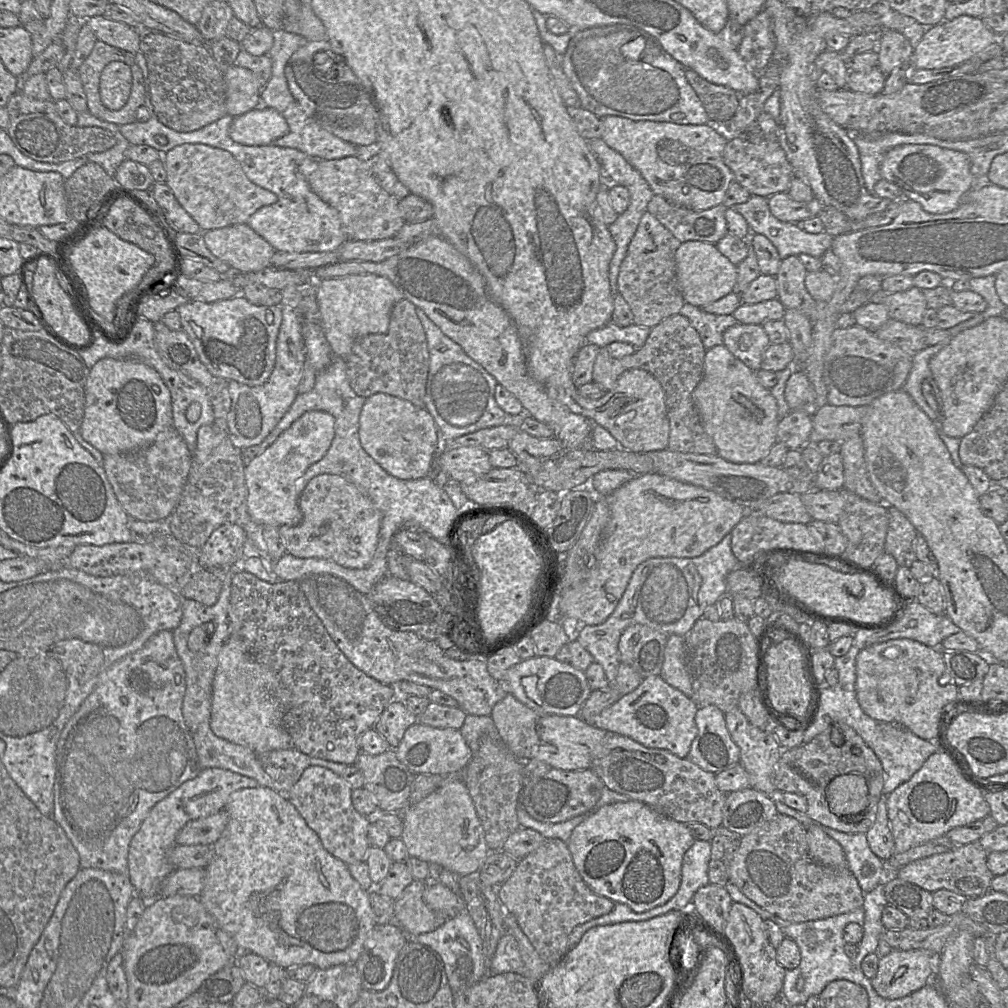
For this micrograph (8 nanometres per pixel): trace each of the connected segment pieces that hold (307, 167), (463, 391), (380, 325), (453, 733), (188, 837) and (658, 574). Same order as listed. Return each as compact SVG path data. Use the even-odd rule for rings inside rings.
M138 51L134 58L135 63L142 70L145 89L144 105L150 114L150 119L147 122L135 121L120 126L120 132L130 145L148 145L163 155L181 144L205 144L230 152L252 183L272 192L277 197L275 203L258 209L247 221L247 225L265 239L275 251L334 252L347 240L338 212L322 201L308 184L308 177L315 170L318 160L294 148L273 145L247 146L235 142L229 134L234 117L228 114L192 132L177 132L167 127L158 119L151 101L149 72L145 56ZM156 135L164 135L168 143L160 145L155 139Z
M416 308L416 314L426 335L429 354L425 409L435 421L441 442L512 422L511 416L496 403L496 379L444 335L422 309Z
M356 274L325 279L315 289L319 322L335 356L345 358L353 344L370 334L388 331L392 308L404 299L403 294L386 278L373 274Z
M416 722L405 732L400 744L394 749L397 758L415 775L460 773L472 757L472 751L460 730L435 728Z
M225 809L187 822L175 838L176 845L213 845L221 836L228 823Z
M729 533L718 544L698 557L655 557L645 560L634 570L622 598L607 620L599 625L584 626L577 641L593 656L594 661L603 667L610 684L616 679L621 663L618 643L621 634L627 627L642 624L667 635L685 636L695 622L702 617L705 609L717 603L722 596L727 594L727 575L741 566L732 552L731 540L732 535Z

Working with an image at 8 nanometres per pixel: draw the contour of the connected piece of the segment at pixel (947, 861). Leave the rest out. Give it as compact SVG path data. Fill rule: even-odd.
M975 841L955 846L947 852L917 859L901 867L895 876L931 893L946 889L967 898L975 898L990 890L991 880L994 877L987 866L987 855L988 852Z

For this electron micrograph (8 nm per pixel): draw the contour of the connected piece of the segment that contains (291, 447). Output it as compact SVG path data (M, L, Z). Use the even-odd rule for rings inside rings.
M308 411L292 423L265 452L246 462L246 506L259 524L281 527L296 526L302 521L296 481L328 451L335 434L335 419L322 411Z

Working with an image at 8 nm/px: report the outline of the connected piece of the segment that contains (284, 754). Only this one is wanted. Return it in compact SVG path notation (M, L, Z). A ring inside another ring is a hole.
M224 571L222 589L218 600L212 606L205 606L191 599L182 600L182 618L180 624L172 630L177 654L183 664L186 676L186 690L182 705L184 721L192 735L197 756L202 769L222 768L255 779L259 786L271 788L279 793L287 793L299 780L309 766L321 766L330 769L342 777L347 765L306 755L291 747L285 750L273 750L256 754L250 749L217 737L210 728L212 683L222 646L229 638L229 607L231 595L231 574ZM293 765L294 774L285 780L273 779L263 767L283 767Z

